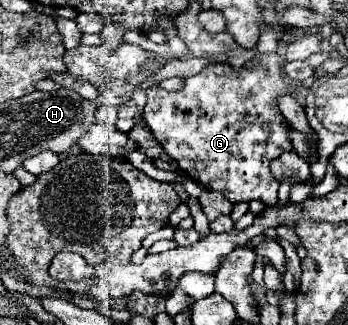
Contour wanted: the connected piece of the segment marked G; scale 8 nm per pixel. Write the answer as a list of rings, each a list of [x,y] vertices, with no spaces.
[[[259,54],[251,62],[253,66],[243,66],[241,70],[235,70],[231,64],[209,64],[199,74],[187,78],[183,90],[179,92],[167,92],[157,86],[147,88],[147,106],[143,118],[165,152],[175,158],[185,174],[189,174],[203,188],[221,192],[233,204],[261,200],[271,206],[277,204],[279,188],[277,178],[271,174],[271,162],[283,152],[293,150],[293,144],[289,144],[291,126],[277,108],[277,100],[285,94],[293,94],[297,88],[283,74],[285,58],[281,54]]]

